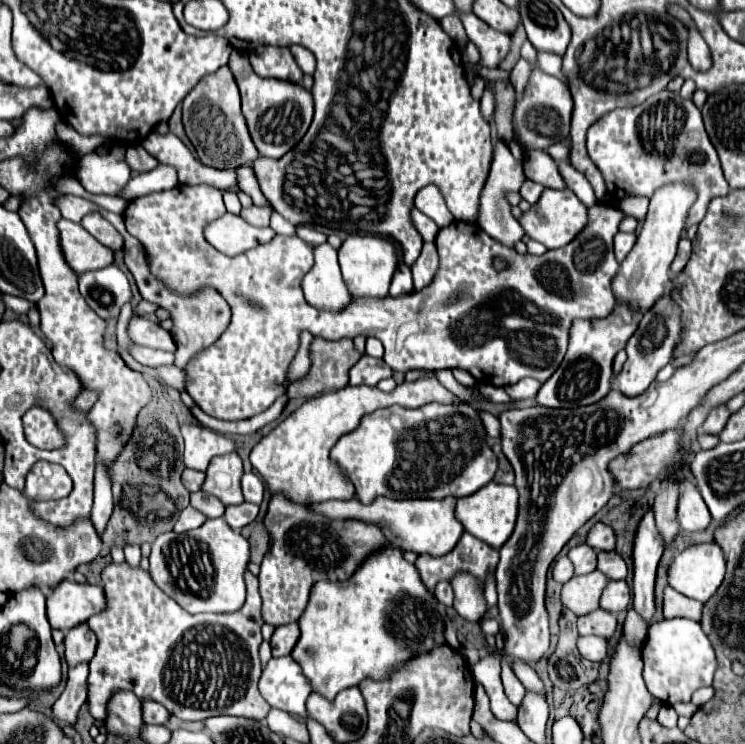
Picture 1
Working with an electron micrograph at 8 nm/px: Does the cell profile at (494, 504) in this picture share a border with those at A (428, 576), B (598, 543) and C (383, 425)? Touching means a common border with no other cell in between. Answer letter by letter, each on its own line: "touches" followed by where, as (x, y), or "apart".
A: touches (482, 540)
B: apart
C: touches (476, 490)

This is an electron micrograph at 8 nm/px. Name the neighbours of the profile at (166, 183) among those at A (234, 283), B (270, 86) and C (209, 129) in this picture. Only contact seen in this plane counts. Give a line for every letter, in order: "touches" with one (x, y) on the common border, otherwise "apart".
A: touches (154, 192)
B: apart
C: apart

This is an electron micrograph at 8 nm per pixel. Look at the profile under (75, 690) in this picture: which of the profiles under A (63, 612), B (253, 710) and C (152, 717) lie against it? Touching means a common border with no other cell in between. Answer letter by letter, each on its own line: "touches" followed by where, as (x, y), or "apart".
A: apart
B: touches (86, 683)
C: apart

